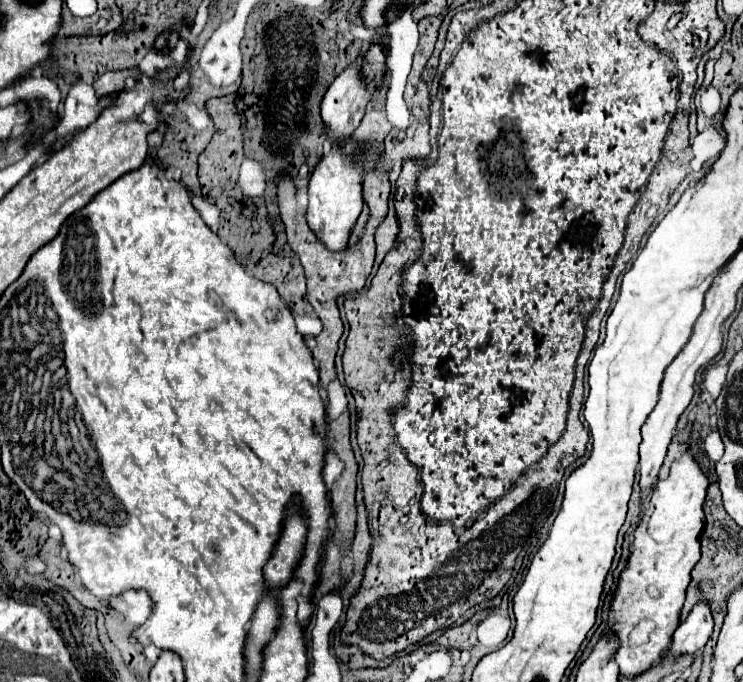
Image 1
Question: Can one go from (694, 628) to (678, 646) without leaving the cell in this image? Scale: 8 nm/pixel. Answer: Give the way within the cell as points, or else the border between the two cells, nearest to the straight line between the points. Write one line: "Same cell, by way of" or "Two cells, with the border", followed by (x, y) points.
Same cell, by way of (680, 637)

